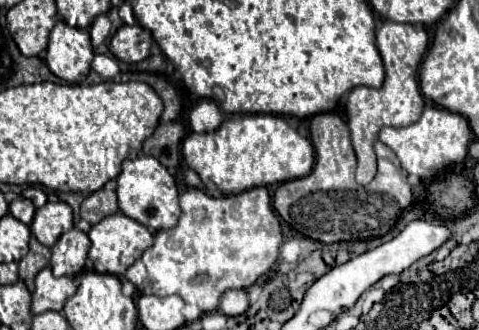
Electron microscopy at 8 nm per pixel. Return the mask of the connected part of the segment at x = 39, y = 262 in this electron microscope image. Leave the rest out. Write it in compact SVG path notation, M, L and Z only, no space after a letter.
M34 236L30 238L30 252L18 262L20 266L20 280L26 284L26 288L34 290L34 278L42 268L50 266L50 248L40 244Z

